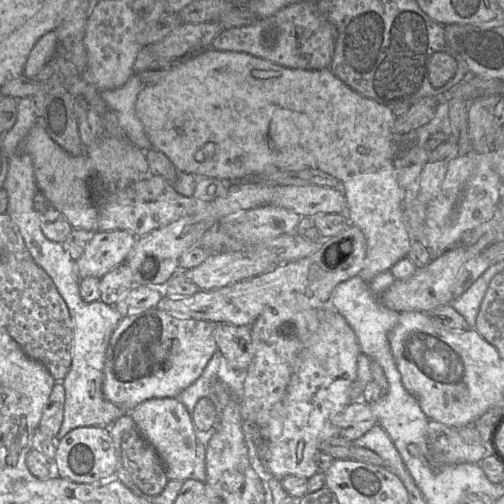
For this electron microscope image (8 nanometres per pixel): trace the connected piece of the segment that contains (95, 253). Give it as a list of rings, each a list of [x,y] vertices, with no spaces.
[[[107,231],[91,234],[82,256],[76,261],[79,277],[101,279],[116,266],[125,262],[137,237],[129,231]]]

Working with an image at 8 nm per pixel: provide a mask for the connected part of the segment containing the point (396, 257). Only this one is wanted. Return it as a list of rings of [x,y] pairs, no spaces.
[[[209,48],[195,56],[175,63],[169,73],[158,83],[146,86],[138,95],[135,110],[137,117],[144,126],[152,149],[163,152],[179,172],[234,181],[250,177],[267,168],[278,167],[290,170],[317,169],[336,178],[340,183],[340,190],[346,199],[346,215],[349,221],[357,226],[366,238],[366,258],[364,266],[358,274],[364,281],[372,281],[375,276],[389,271],[396,262],[407,257],[412,237],[403,222],[403,197],[405,190],[398,183],[398,172],[394,167],[395,137],[393,124],[396,117],[388,106],[352,90],[337,78],[329,68],[316,70],[292,69],[246,52],[218,51]]]

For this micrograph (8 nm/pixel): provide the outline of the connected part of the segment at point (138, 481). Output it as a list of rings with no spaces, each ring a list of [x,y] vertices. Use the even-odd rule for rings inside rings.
[[[135,427],[121,439],[122,465],[133,483],[145,494],[162,493],[169,479],[166,468],[154,447]]]

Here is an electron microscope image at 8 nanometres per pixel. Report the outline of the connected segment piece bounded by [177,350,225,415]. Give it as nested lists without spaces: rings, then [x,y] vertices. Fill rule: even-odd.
[[[217,350],[209,360],[201,376],[177,397],[192,415],[198,401],[210,394],[210,387],[217,379],[217,373],[224,361],[222,353]]]

